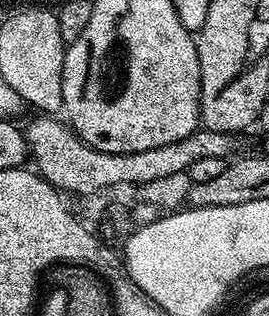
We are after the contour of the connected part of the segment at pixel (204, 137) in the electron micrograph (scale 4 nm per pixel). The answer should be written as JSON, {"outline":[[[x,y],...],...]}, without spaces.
{"outline":[[[37,114],[34,117],[23,128],[28,155],[42,178],[65,194],[78,192],[81,196],[89,196],[100,188],[117,188],[120,184],[140,186],[180,171],[188,172],[191,162],[199,162],[202,158],[229,158],[242,151],[240,135],[207,130],[201,126],[197,131],[187,134],[187,138],[179,138],[179,142],[167,142],[167,146],[151,146],[151,150],[111,154],[95,150],[82,142],[76,132],[67,126],[66,121],[56,115]]]}

